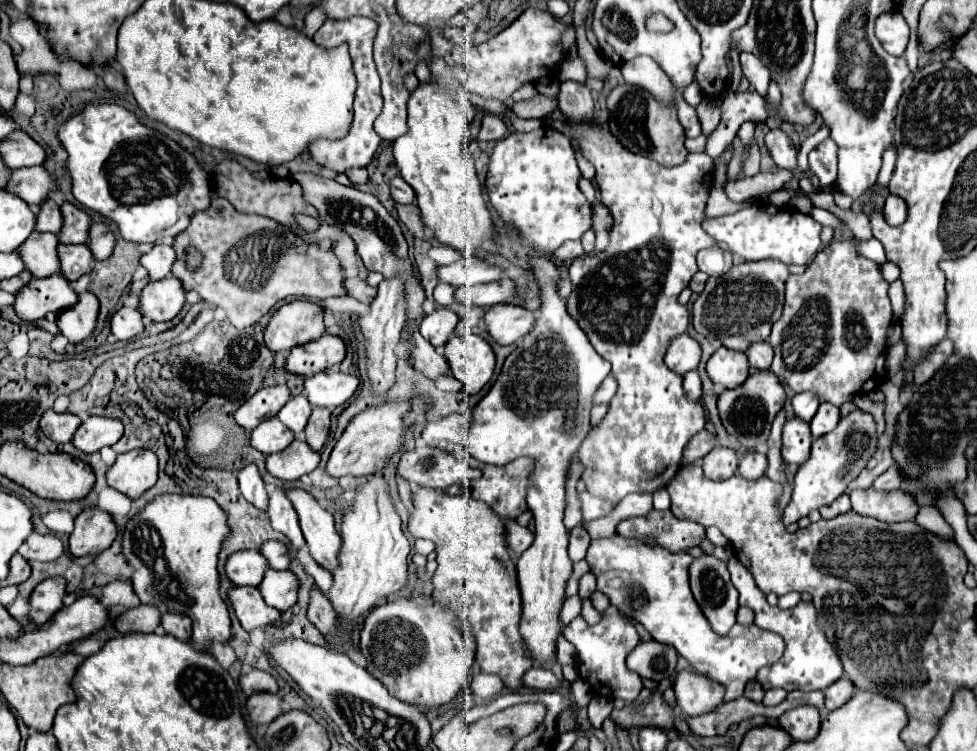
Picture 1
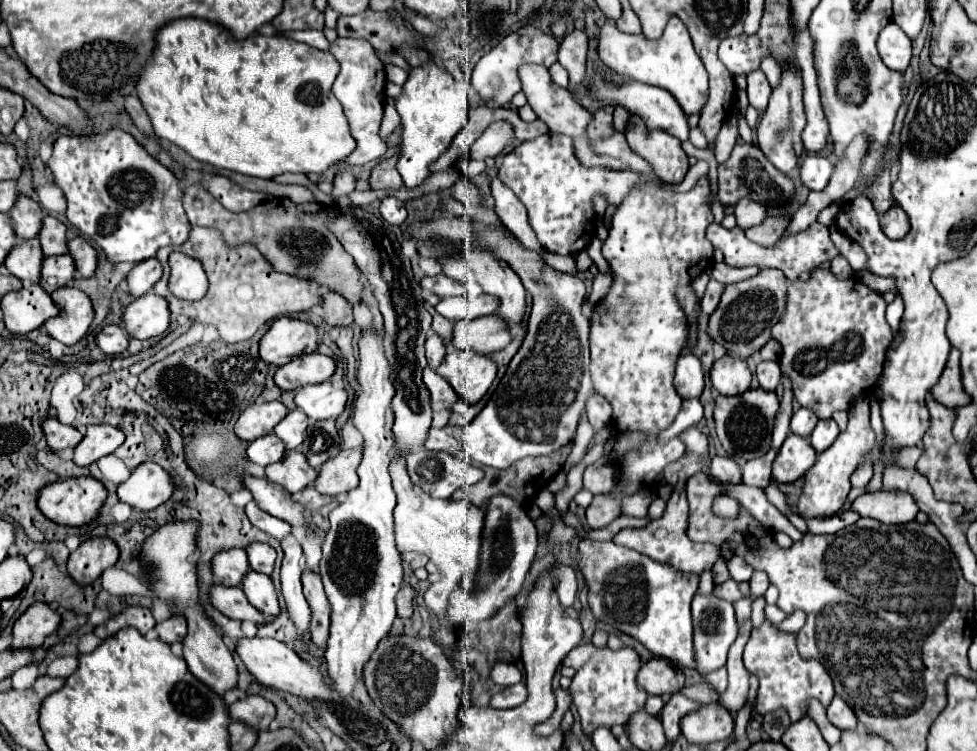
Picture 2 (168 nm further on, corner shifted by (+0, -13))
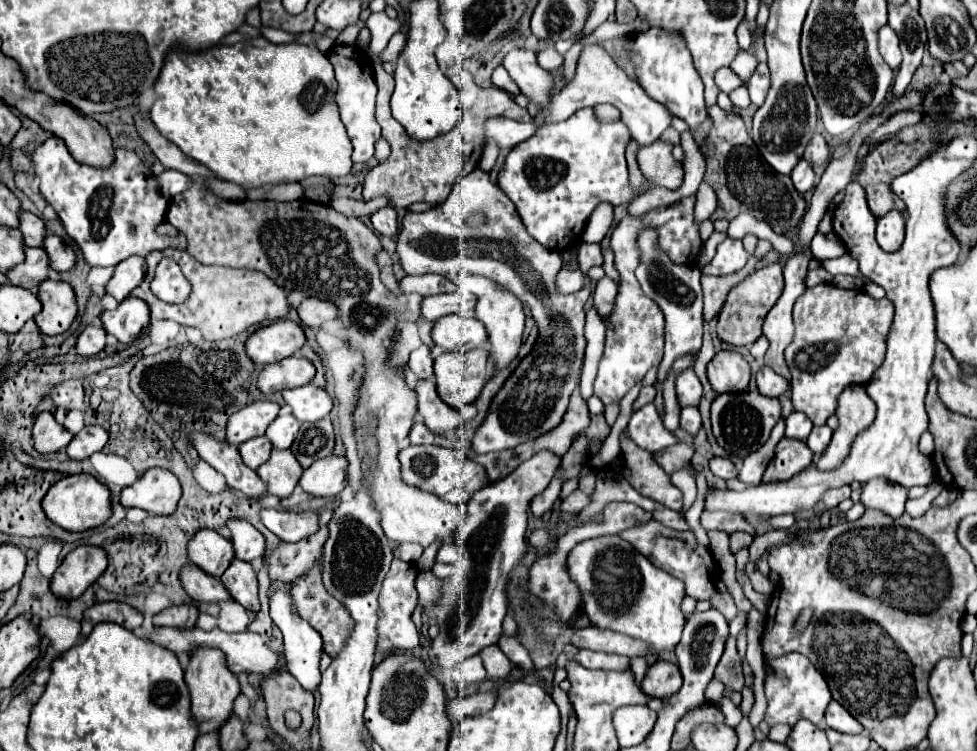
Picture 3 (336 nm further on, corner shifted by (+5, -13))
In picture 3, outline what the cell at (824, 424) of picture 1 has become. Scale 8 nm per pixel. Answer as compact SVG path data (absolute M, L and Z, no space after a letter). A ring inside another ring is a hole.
M822 425L822 427L814 427L806 445L812 449L814 455L822 455L830 443L830 437L832 437L832 429L828 425Z

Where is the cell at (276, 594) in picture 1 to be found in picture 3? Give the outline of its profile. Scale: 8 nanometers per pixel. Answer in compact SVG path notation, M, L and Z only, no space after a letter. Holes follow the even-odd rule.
M234 559L230 563L230 567L224 571L224 575L220 577L220 581L224 583L224 587L228 589L228 593L232 595L234 601L238 601L248 611L254 611L254 613L260 611L258 579L256 579L256 571L250 563Z

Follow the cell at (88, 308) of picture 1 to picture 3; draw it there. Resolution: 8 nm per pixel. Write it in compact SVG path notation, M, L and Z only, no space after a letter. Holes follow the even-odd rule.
M46 279L40 283L38 299L42 301L42 313L36 315L36 323L44 335L60 335L70 329L78 315L76 297L72 287L64 281Z

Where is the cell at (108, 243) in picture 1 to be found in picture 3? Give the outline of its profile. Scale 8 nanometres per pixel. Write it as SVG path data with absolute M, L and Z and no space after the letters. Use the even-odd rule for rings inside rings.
M50 235L44 239L44 251L50 257L50 267L56 271L70 271L76 265L74 249L56 235Z

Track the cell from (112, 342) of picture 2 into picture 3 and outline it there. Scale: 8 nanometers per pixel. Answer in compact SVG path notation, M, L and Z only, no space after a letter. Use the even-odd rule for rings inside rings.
M88 325L80 333L78 343L76 343L78 353L80 355L86 355L86 357L98 355L104 347L106 347L106 333L104 333L104 327L102 325Z

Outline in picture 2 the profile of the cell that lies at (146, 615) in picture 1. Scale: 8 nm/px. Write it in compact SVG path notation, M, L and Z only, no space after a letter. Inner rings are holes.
M131 605L125 607L121 613L113 615L107 619L107 623L101 623L93 629L93 633L99 639L107 639L111 635L115 635L119 629L123 627L135 627L139 633L147 633L151 627L155 627L155 619L151 615L151 611L147 607L139 607L139 605Z

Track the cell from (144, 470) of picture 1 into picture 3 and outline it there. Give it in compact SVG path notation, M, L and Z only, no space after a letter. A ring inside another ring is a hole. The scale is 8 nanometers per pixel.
M148 469L136 485L128 485L120 493L124 507L140 507L152 515L170 515L182 495L180 481L168 469Z

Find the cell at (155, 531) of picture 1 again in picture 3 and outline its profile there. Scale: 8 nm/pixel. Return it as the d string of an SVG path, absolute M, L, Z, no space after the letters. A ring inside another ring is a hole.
M194 647L190 651L190 659L186 665L186 685L192 697L192 715L196 717L198 723L208 719L224 723L232 715L232 705L240 693L240 685L238 677L228 669L226 655L222 651L210 647Z

